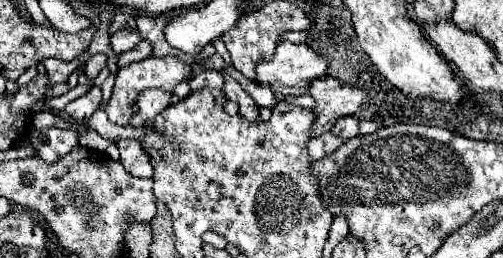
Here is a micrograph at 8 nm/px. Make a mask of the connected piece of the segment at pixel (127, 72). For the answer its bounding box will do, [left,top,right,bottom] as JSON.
[105,57,193,125]

